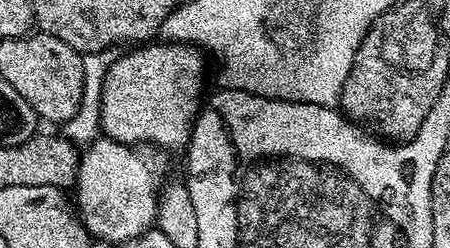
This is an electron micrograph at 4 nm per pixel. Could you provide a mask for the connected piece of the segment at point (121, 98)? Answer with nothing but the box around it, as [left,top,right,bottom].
[98,41,207,153]

